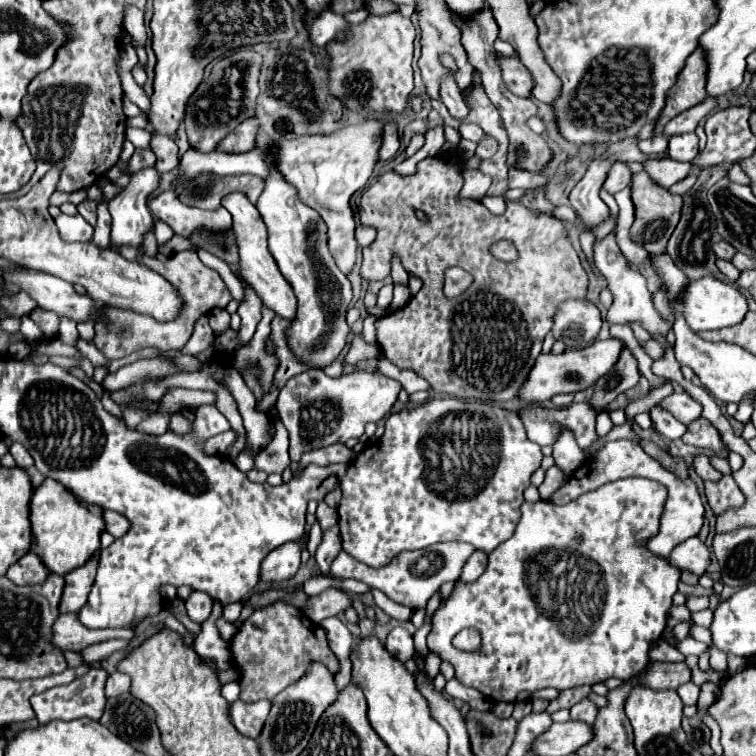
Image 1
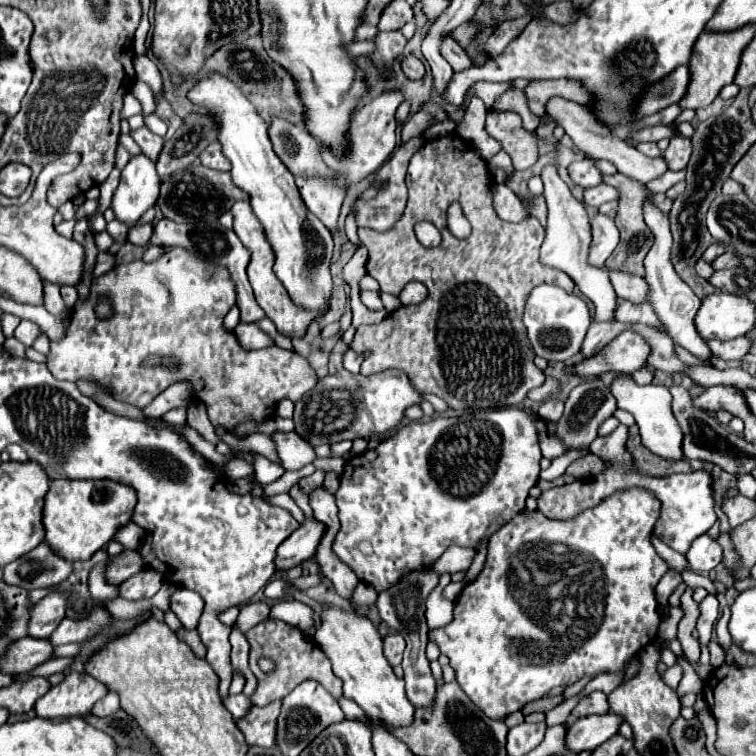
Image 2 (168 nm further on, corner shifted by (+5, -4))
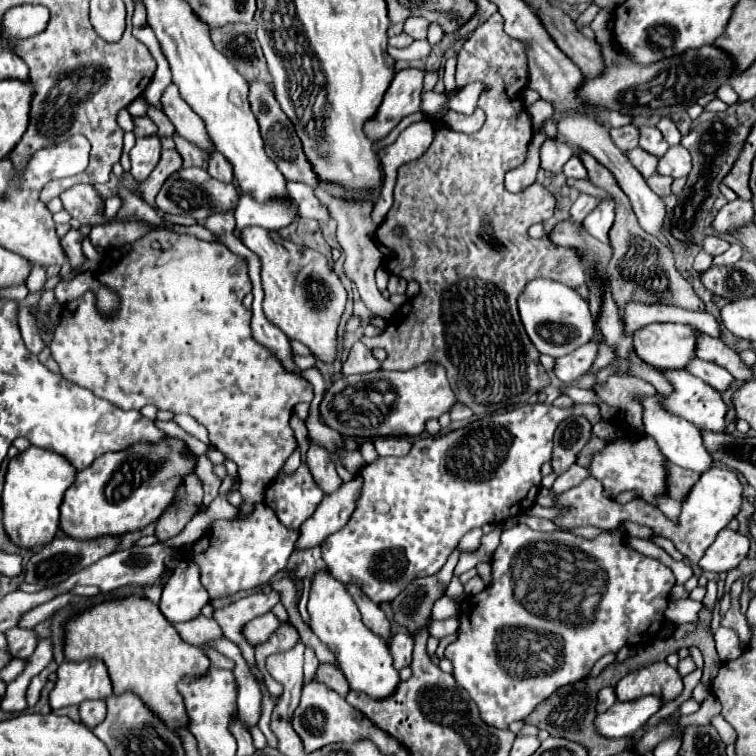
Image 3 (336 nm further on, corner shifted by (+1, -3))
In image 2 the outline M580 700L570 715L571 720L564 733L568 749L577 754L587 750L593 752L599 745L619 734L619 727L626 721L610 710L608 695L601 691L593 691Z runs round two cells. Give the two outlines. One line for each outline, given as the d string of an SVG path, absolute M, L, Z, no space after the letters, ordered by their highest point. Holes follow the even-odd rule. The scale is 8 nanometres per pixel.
M593 691L586 697L580 699L579 703L570 715L570 719L582 719L589 715L608 713L610 705L608 705L608 695L601 691Z
M611 710L608 713L569 720L564 740L571 752L577 754L587 750L593 752L599 745L614 737L615 734L619 734L619 727L623 721L626 719Z

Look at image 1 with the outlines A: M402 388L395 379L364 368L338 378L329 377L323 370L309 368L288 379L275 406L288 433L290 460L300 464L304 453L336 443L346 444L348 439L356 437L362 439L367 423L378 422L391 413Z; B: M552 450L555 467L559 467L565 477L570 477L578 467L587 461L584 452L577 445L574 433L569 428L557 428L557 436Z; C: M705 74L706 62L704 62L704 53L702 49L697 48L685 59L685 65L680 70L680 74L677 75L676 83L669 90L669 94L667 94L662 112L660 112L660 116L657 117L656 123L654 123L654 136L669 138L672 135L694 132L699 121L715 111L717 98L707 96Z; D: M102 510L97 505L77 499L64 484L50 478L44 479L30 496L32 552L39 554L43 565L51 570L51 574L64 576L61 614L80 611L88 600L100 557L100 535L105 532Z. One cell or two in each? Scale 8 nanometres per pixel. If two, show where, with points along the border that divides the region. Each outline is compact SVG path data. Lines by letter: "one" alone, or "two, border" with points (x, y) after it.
A: one
B: one
C: two, border (707, 96), (700, 102), (676, 114), (663, 127), (663, 135)
D: two, border (99, 550), (97, 549), (80, 566), (73, 568), (63, 575)

